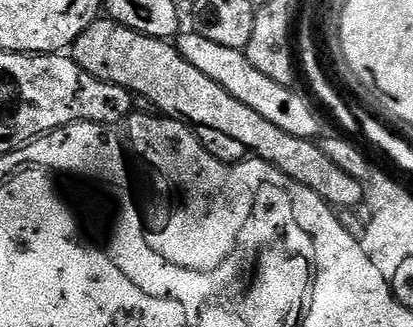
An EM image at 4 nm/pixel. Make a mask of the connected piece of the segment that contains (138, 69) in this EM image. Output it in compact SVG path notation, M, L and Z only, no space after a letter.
M97 19L82 31L82 35L78 35L70 56L82 71L94 75L94 79L114 83L131 93L133 98L149 101L156 108L153 110L168 119L184 124L199 139L201 146L219 160L238 162L255 159L270 163L294 179L294 183L313 189L335 210L355 209L365 200L366 189L362 182L342 171L342 167L327 155L322 155L315 140L298 139L298 135L290 135L282 131L282 127L274 127L274 123L262 119L258 111L250 111L246 103L238 103L230 91L218 87L214 79L186 63L171 40L139 33L111 19Z

